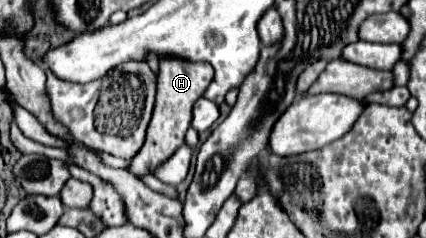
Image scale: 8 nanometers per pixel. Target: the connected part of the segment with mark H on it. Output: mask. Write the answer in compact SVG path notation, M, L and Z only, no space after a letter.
M182 59L160 61L156 105L154 105L152 121L148 125L146 141L144 141L142 149L130 161L128 169L132 175L142 177L146 173L154 173L156 167L162 165L168 157L172 157L174 151L184 143L184 135L192 121L192 105L196 99L202 97L202 93L210 85L212 77L214 77L214 69L210 63L188 63Z

